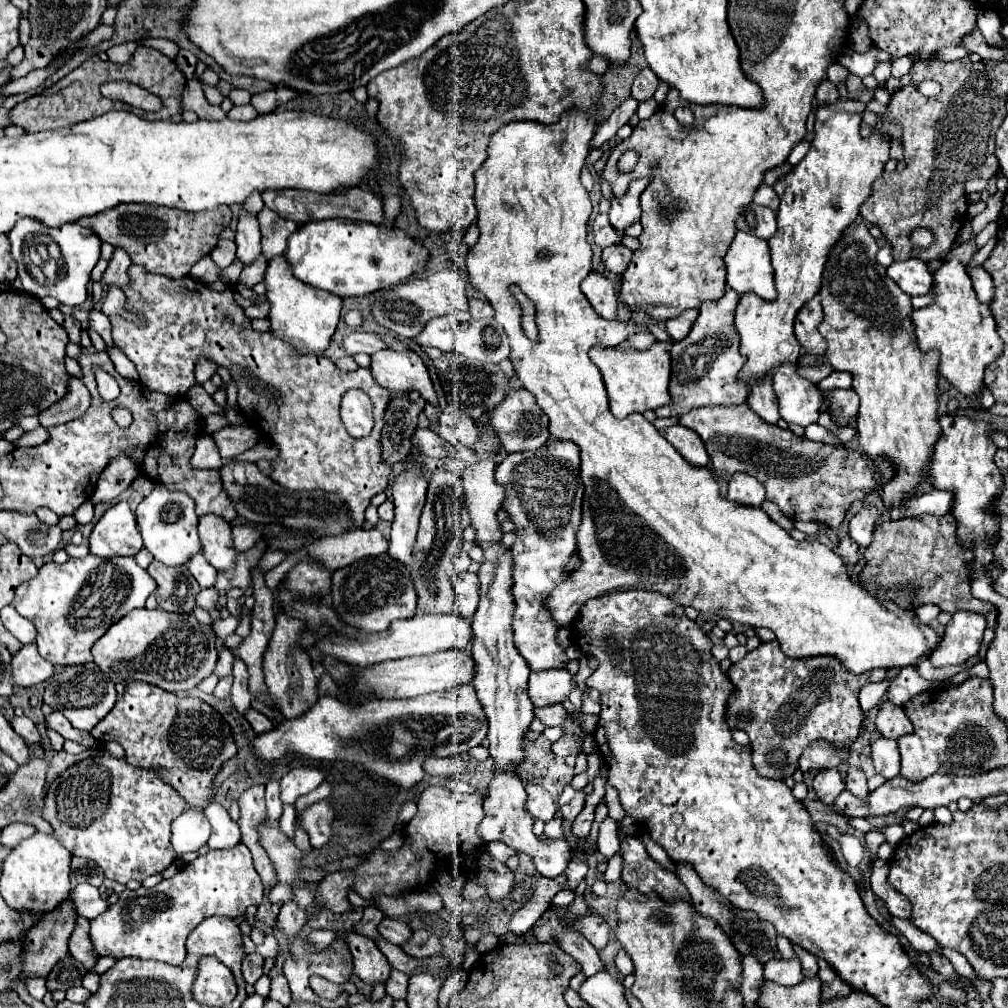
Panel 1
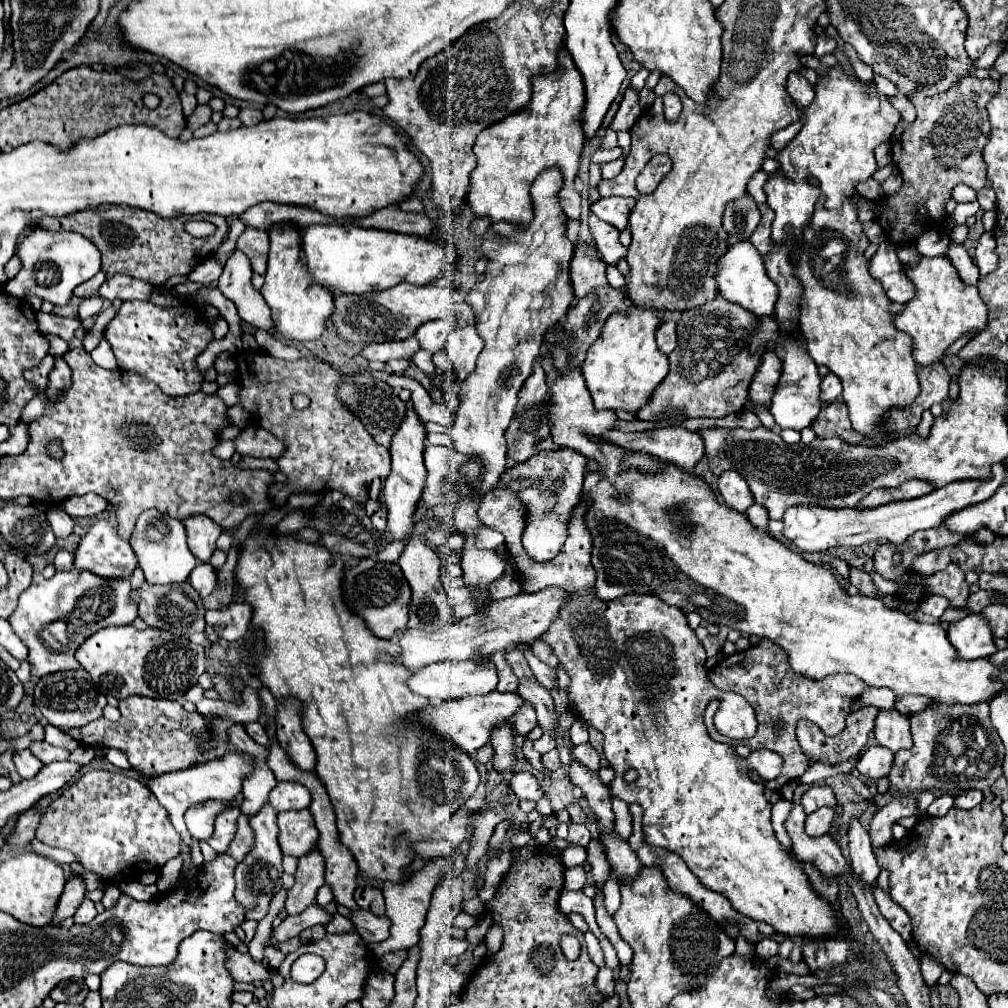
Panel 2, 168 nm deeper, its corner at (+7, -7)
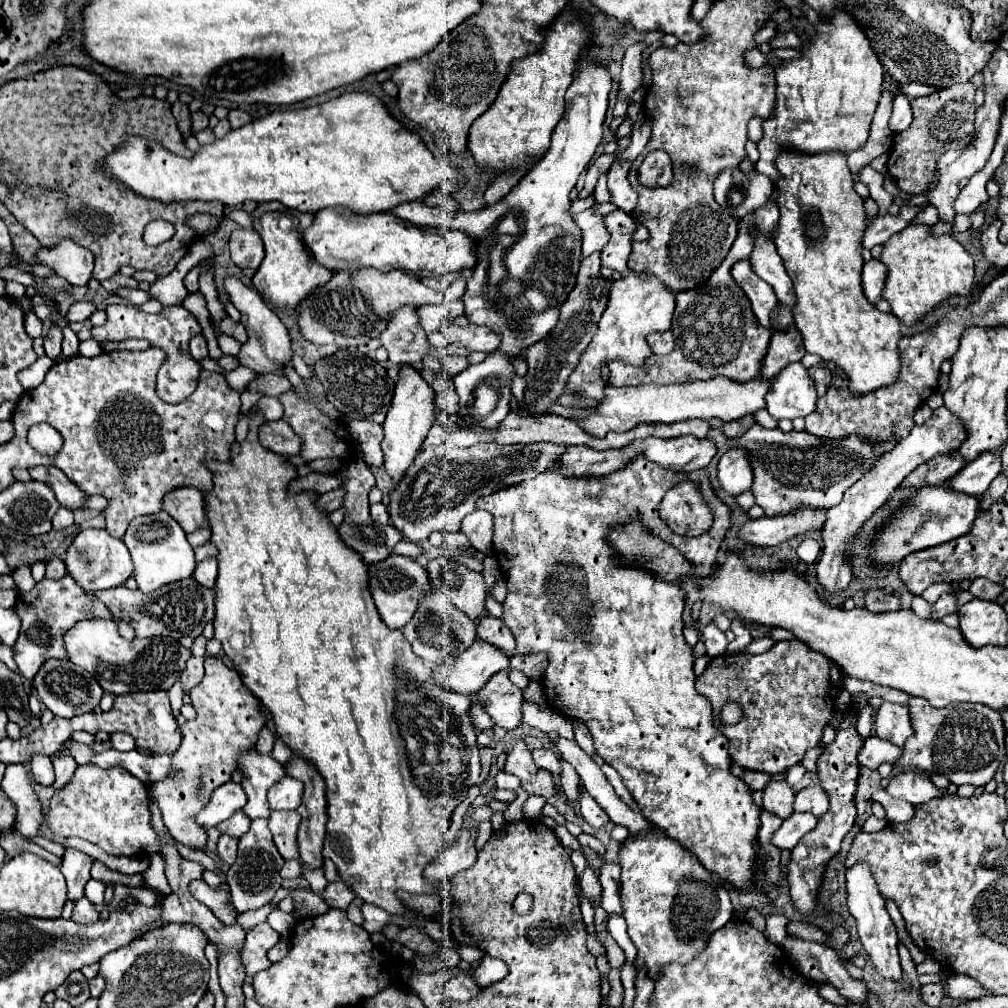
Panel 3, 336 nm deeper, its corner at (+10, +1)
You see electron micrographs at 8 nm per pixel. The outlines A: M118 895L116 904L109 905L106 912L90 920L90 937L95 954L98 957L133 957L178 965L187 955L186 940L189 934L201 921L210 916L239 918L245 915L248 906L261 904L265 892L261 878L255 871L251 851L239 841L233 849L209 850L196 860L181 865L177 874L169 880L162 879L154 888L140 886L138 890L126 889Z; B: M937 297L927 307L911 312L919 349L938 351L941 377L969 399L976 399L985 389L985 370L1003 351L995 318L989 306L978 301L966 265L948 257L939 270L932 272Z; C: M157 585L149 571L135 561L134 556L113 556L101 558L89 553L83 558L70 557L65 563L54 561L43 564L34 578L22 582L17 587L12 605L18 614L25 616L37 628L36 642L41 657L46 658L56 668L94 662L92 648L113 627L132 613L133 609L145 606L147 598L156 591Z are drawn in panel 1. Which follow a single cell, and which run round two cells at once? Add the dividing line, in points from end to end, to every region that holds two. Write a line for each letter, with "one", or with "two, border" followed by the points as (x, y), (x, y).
A: one
B: one
C: one

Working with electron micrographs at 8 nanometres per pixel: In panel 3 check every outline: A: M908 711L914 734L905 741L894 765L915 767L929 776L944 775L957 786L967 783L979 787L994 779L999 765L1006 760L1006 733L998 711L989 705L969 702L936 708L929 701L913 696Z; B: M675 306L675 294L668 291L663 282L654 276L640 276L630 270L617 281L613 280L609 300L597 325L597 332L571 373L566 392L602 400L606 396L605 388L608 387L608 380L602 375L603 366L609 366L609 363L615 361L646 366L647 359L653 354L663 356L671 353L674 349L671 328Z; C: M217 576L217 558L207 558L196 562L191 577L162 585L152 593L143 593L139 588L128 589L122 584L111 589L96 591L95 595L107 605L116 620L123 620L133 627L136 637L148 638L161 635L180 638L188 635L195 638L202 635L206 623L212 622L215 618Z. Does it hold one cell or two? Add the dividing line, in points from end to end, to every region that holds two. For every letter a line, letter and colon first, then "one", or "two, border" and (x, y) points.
A: one
B: two, border (670, 329), (651, 332), (646, 337), (646, 343), (654, 353)
C: two, border (192, 575), (202, 586), (214, 589)

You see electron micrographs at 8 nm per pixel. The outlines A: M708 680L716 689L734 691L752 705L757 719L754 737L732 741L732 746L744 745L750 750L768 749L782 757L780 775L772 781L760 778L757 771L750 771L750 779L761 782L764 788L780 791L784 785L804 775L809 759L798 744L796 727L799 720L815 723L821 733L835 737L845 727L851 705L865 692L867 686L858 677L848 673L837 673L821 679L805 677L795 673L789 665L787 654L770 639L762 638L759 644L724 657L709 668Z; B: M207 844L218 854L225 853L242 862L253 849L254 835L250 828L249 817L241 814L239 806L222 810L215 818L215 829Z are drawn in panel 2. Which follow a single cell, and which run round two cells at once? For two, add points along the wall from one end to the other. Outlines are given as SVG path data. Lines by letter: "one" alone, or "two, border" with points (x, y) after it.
A: one
B: two, border (241, 814), (237, 818), (236, 831), (225, 852)

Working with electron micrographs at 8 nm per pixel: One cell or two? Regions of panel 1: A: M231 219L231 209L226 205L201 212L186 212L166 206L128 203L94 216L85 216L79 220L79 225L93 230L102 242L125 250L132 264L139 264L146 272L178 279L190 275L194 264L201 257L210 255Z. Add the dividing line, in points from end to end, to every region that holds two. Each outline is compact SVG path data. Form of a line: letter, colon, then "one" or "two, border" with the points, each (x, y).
A: one

